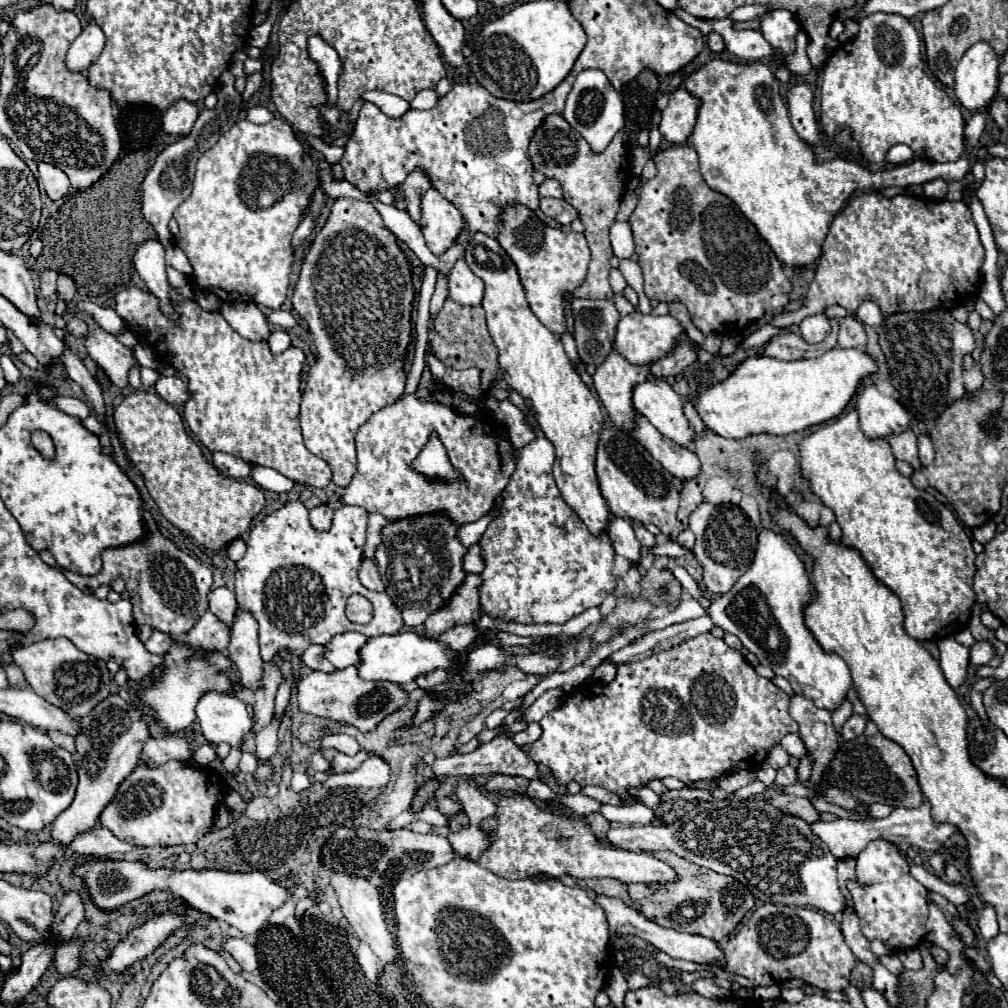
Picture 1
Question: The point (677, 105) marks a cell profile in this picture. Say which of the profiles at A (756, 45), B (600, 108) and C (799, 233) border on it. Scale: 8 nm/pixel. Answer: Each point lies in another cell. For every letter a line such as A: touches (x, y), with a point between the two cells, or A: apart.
A: apart
B: apart
C: touches (696, 111)

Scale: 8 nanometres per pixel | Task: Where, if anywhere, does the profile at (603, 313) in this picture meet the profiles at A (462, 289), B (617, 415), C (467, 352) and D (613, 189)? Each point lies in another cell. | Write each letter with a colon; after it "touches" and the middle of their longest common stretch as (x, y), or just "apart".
A: apart
B: touches (605, 356)
C: apart
D: touches (592, 298)

